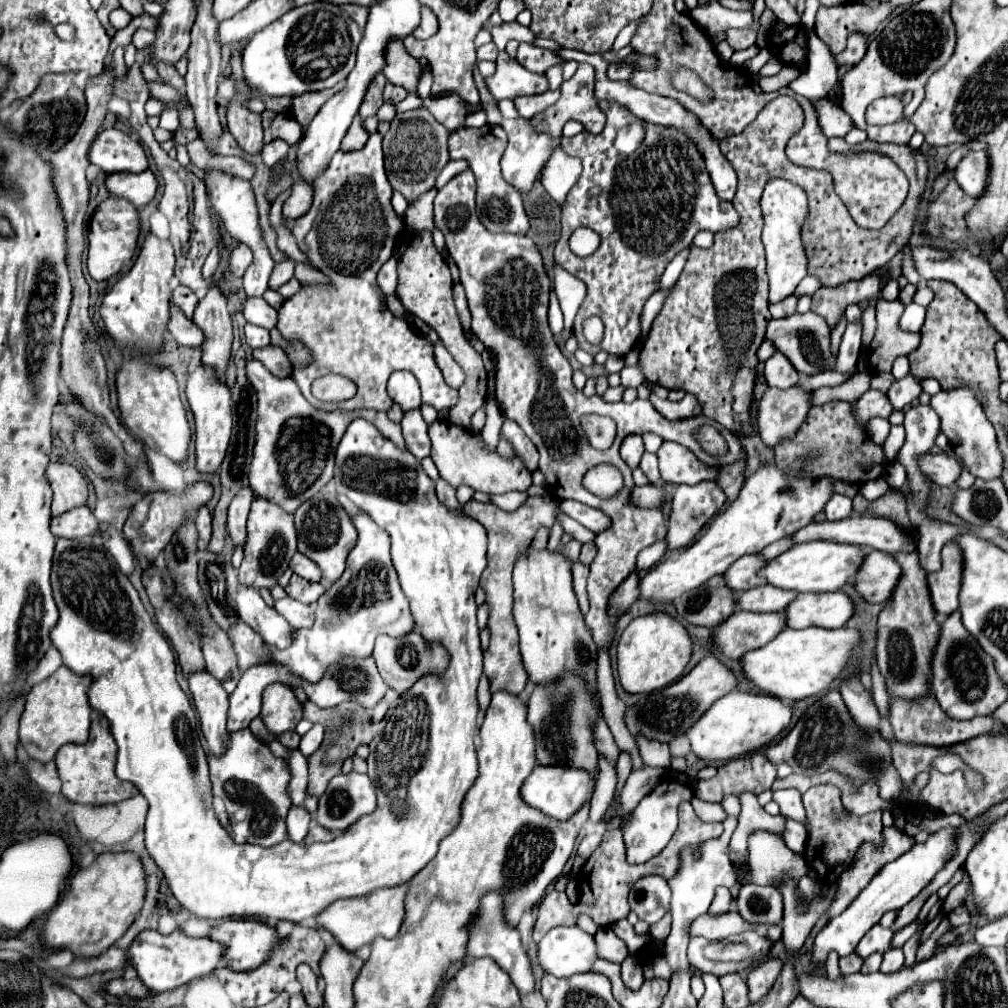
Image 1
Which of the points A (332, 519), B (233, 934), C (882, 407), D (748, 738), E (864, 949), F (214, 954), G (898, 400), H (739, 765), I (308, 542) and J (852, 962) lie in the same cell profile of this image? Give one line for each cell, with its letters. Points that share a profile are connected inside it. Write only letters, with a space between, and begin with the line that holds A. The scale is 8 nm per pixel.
A I
B
C
D
E
F
G
H
J

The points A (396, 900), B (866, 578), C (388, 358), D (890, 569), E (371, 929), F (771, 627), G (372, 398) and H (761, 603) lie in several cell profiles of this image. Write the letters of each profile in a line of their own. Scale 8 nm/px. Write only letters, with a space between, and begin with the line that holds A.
A E
B D
C G
F
H

